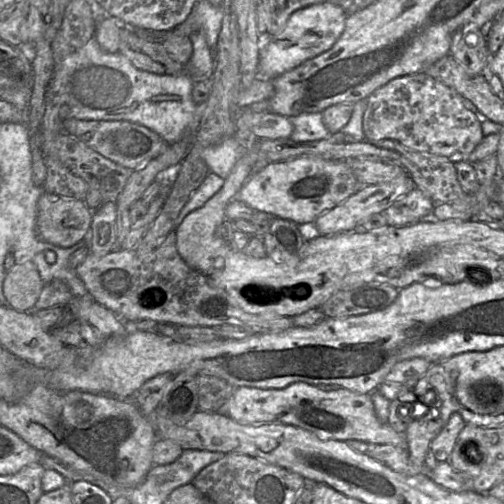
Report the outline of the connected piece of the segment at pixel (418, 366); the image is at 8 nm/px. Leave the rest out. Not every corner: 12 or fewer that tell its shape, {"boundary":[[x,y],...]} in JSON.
{"boundary":[[398,362],[377,387],[393,401],[412,390],[431,365]]}

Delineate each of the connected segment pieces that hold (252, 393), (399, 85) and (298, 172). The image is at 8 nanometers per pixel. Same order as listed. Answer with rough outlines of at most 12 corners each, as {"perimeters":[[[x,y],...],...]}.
{"perimeters":[[[237,387],[219,413],[407,449],[371,394]],[[421,71],[366,98],[370,142],[468,161],[484,137],[463,97]],[[345,161],[268,162],[236,198],[302,225],[361,186]]]}

